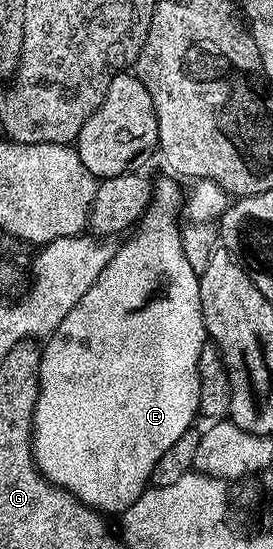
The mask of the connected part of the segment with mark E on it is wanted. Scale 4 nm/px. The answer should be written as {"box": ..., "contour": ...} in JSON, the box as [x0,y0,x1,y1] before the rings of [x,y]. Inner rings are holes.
{"box":[32,180,207,515],"contour":[[[177,180],[162,181],[153,186],[149,213],[143,216],[136,228],[129,234],[123,245],[119,244],[114,251],[114,258],[100,271],[100,279],[88,287],[84,299],[64,315],[64,323],[56,327],[56,331],[45,338],[41,346],[42,358],[40,359],[40,375],[38,376],[38,398],[34,407],[34,432],[32,434],[32,448],[34,450],[34,462],[38,469],[44,474],[53,485],[59,485],[62,489],[67,489],[75,497],[79,497],[85,505],[91,509],[97,509],[103,515],[121,515],[129,505],[136,503],[136,499],[150,485],[152,467],[180,439],[180,435],[187,433],[195,424],[194,417],[199,416],[198,404],[200,403],[200,351],[207,341],[206,324],[202,318],[202,308],[200,307],[200,276],[196,271],[192,271],[192,266],[184,256],[184,247],[180,247],[179,218],[176,210],[183,204],[184,189]]]}

